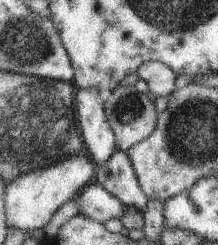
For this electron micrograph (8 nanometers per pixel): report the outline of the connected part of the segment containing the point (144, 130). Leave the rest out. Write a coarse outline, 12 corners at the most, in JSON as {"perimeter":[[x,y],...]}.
{"perimeter":[[118,85],[104,95],[117,150],[155,132],[152,93]]}

